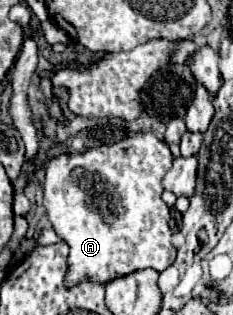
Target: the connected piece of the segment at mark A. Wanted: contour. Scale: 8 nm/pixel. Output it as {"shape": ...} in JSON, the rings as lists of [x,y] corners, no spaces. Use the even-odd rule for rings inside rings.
{"shape":[[[144,132],[110,146],[90,148],[82,154],[60,154],[46,162],[42,182],[46,214],[56,234],[70,246],[66,286],[74,286],[82,280],[96,280],[106,284],[116,276],[124,276],[140,268],[154,268],[162,272],[176,260],[172,232],[168,226],[170,208],[162,200],[162,176],[166,174],[166,168],[172,166],[172,160],[174,156],[168,144],[158,140],[152,132]],[[78,168],[82,170],[82,176],[76,176]]]}

